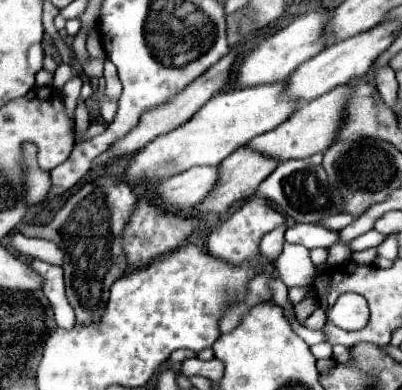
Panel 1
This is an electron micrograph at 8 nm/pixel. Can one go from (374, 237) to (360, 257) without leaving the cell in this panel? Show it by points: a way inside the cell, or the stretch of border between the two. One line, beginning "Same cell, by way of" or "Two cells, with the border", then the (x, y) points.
Two cells, with the border (355, 253), (361, 252), (361, 250), (367, 250), (372, 247), (377, 247)

